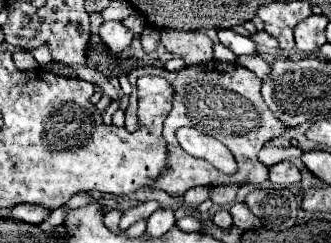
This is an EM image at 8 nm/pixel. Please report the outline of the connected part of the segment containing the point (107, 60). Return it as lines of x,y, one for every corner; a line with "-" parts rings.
91,31
91,41
87,49
87,65
101,71
105,77
121,77
129,75
135,67
145,65
141,59
115,59
107,49
103,49
99,35

